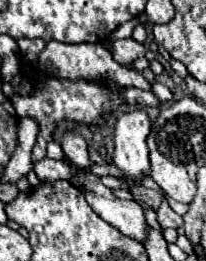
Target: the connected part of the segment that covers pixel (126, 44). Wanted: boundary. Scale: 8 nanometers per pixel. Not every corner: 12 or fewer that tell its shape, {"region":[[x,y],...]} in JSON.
{"region":[[135,39],[113,41],[113,59],[131,67],[145,57],[145,47]]}

